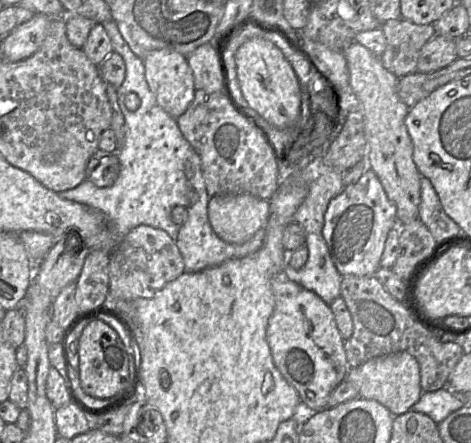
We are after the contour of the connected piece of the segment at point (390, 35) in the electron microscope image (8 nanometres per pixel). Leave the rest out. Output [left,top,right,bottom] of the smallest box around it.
[381,17,435,78]

